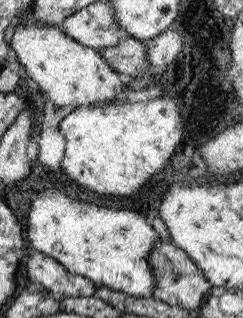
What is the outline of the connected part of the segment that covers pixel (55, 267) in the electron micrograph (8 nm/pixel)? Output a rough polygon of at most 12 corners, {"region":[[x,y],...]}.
{"region":[[43,253],[25,262],[33,286],[56,299],[92,296],[94,282]]}

